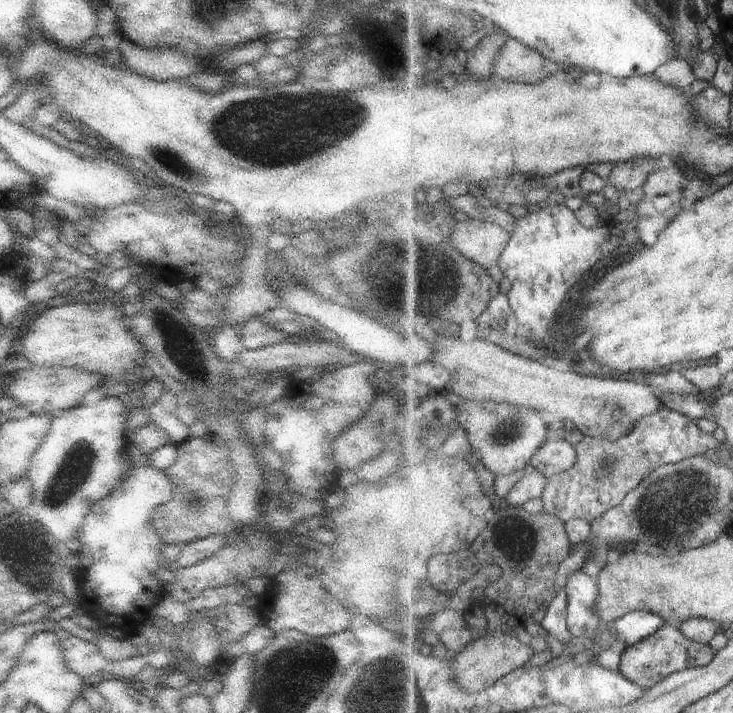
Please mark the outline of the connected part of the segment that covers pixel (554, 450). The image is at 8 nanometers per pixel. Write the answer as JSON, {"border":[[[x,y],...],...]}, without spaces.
{"border":[[[562,437],[543,444],[533,455],[529,467],[539,469],[548,478],[570,469],[577,459],[576,445]]]}

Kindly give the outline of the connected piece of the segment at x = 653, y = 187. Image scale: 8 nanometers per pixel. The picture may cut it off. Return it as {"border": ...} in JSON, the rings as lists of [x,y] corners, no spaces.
{"border":[[[667,166],[667,168],[657,168],[641,187],[641,200],[636,208],[637,217],[665,215],[672,221],[684,208],[681,206],[684,196],[684,187],[681,182],[685,180],[685,173],[679,166]]]}

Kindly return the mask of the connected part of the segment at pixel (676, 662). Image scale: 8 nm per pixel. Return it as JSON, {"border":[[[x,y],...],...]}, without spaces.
{"border":[[[663,625],[653,635],[628,646],[621,659],[620,673],[635,684],[649,690],[677,671],[708,665],[716,654],[717,651],[712,646],[687,638],[679,627]]]}

